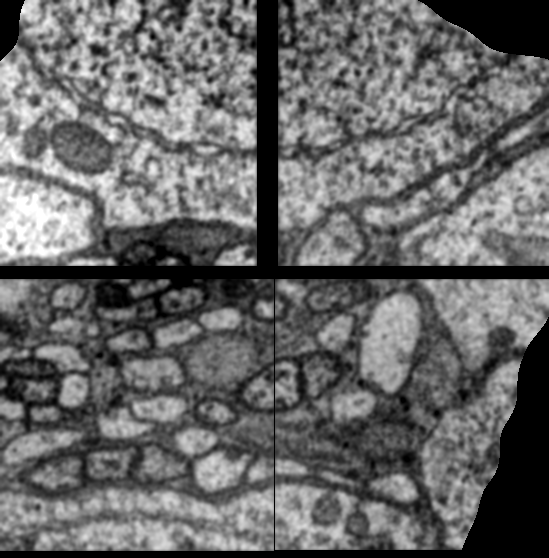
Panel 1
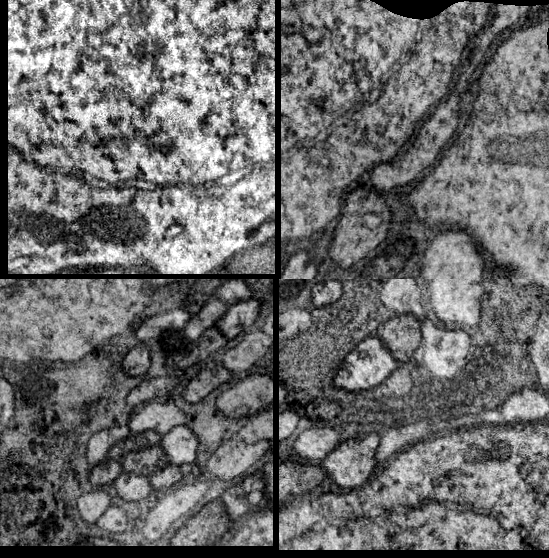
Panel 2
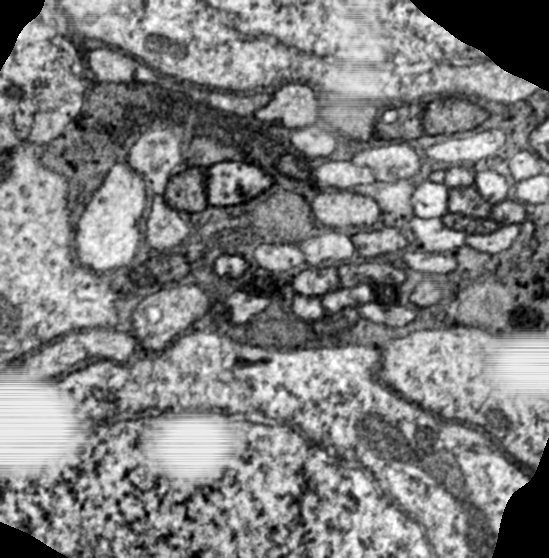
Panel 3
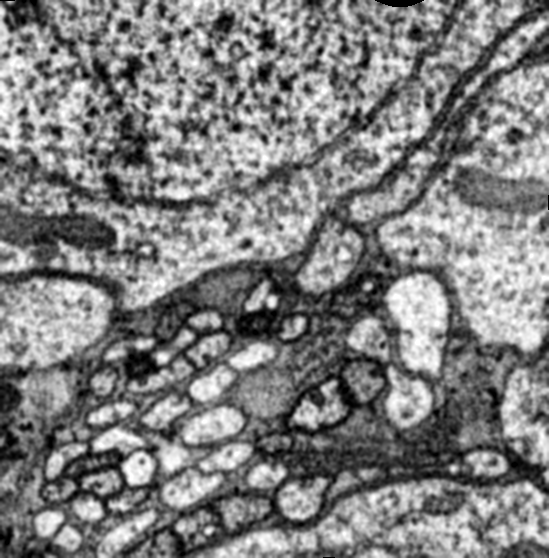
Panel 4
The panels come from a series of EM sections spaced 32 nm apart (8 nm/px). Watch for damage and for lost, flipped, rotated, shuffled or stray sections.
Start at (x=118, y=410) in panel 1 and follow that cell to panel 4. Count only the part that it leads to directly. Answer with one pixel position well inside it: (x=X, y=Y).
(x=189, y=487)

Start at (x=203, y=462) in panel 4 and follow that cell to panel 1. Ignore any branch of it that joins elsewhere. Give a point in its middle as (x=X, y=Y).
(x=166, y=409)

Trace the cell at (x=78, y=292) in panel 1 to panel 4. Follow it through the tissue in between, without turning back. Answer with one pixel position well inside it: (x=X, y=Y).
(x=103, y=383)

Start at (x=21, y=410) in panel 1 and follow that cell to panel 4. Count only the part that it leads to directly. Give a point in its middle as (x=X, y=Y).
(x=91, y=510)

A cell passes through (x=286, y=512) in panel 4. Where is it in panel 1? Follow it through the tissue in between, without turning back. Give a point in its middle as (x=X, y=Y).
(x=224, y=469)

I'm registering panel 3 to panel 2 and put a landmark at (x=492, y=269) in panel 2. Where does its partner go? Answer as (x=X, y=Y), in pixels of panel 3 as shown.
(x=69, y=213)

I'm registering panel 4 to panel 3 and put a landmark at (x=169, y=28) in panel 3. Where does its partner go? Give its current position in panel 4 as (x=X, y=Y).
(x=448, y=519)

